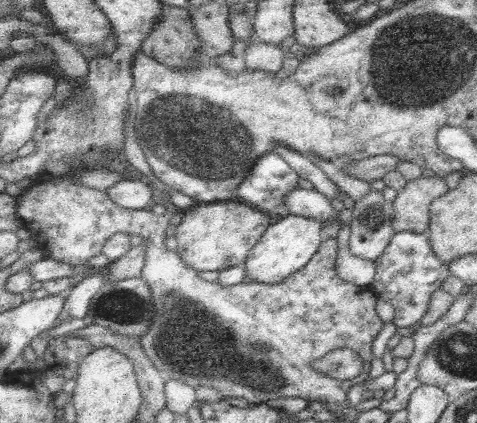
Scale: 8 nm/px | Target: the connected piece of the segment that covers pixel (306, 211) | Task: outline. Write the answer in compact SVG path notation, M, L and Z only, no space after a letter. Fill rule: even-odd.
M297 186L296 189L290 191L283 202L290 214L317 219L321 222L337 214L330 200L314 189L306 190Z

